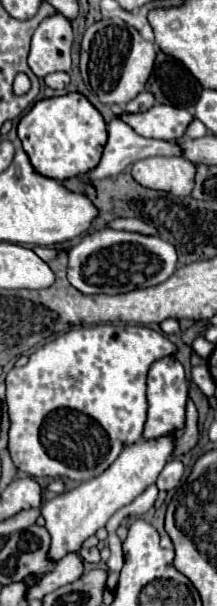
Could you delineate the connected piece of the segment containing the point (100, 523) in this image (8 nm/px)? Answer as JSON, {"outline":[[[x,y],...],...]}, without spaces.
{"outline":[[[161,435],[157,439],[141,439],[121,451],[121,455],[115,459],[115,463],[105,469],[101,475],[77,485],[71,491],[65,491],[53,499],[49,499],[41,507],[41,515],[45,517],[45,527],[51,535],[51,559],[61,559],[69,551],[79,551],[83,541],[91,535],[95,535],[97,529],[105,527],[109,517],[121,509],[123,505],[129,505],[139,493],[143,493],[151,483],[157,481],[157,475],[165,467],[167,459],[175,451],[177,437],[173,435]]]}

